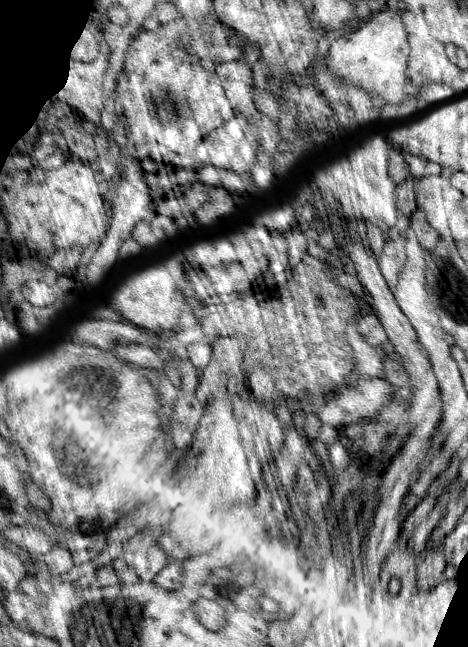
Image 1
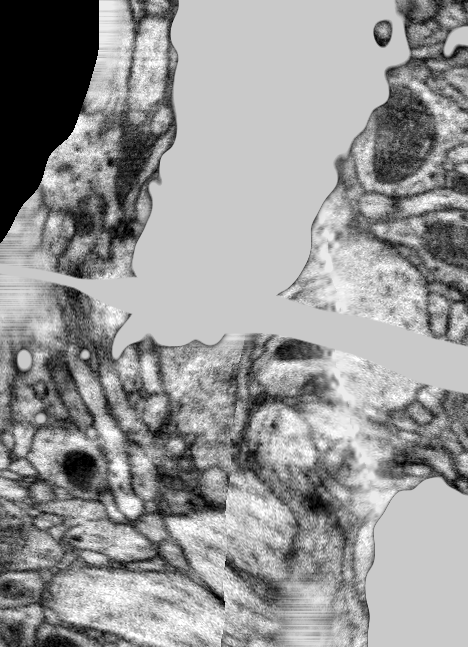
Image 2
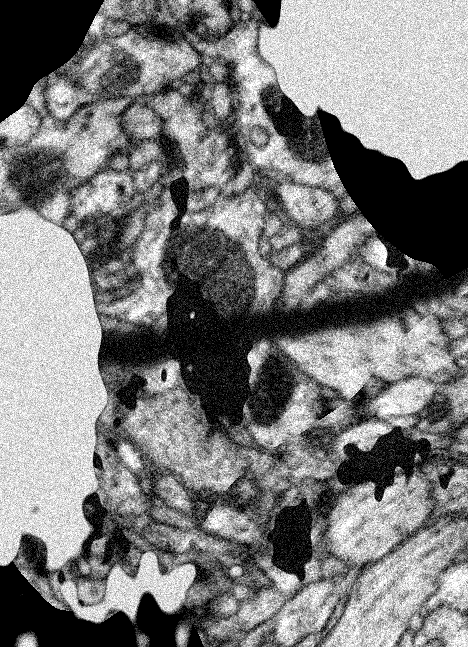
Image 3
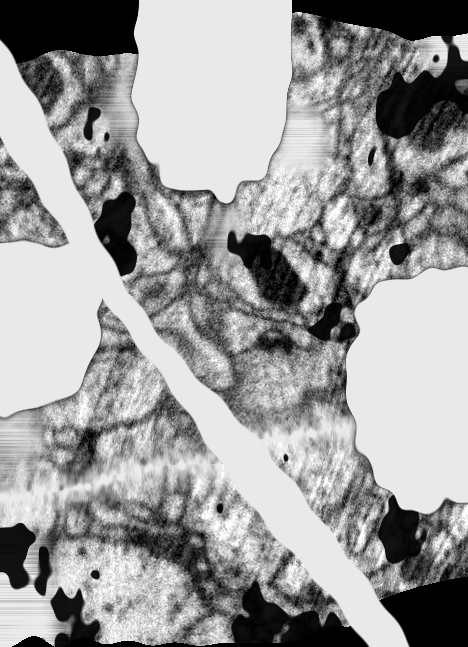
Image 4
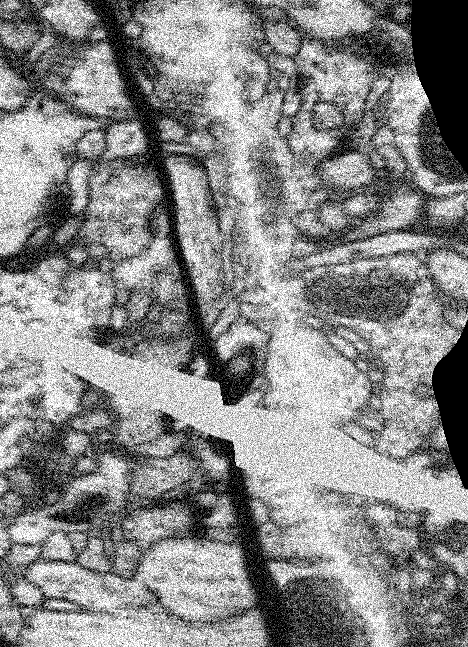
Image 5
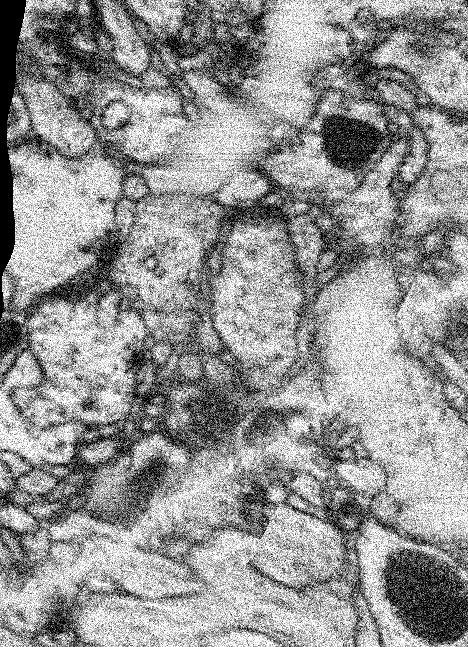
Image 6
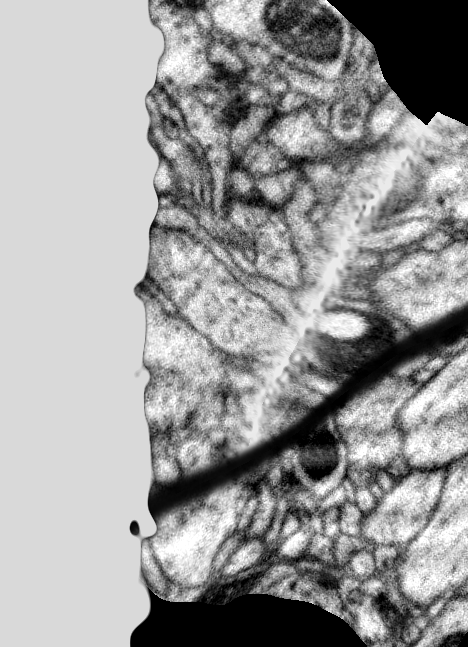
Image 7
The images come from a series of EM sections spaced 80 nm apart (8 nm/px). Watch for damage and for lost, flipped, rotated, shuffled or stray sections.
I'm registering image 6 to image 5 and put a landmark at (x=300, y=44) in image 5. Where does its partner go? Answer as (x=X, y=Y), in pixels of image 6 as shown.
(x=423, y=110)

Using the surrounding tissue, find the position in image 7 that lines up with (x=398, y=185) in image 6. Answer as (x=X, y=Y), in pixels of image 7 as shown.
(x=174, y=125)

